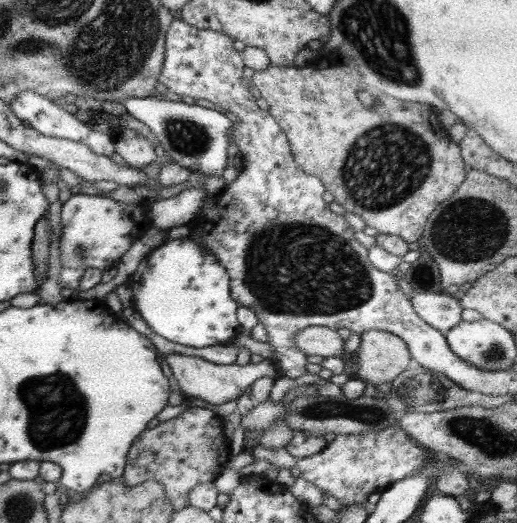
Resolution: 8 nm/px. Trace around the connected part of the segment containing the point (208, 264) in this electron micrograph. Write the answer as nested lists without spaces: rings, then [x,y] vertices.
[[[189,236],[162,242],[148,252],[127,280],[133,293],[133,308],[145,324],[161,338],[183,346],[203,348],[227,343],[239,333],[238,304],[231,298],[229,273],[213,251],[201,248]]]

